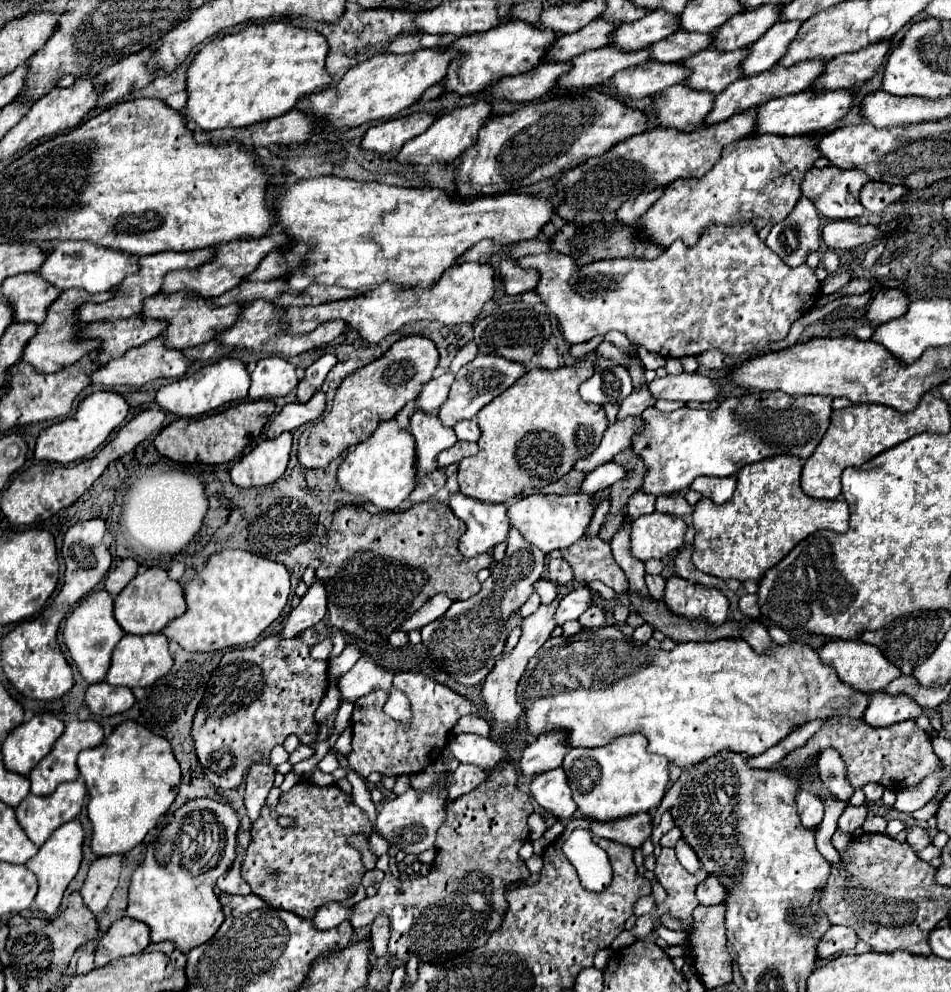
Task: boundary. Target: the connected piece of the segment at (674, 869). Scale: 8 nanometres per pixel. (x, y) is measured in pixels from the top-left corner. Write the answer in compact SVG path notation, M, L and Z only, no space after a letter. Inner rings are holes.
M662 847L662 853L656 859L654 873L668 893L664 903L658 905L656 919L660 921L664 913L670 913L674 919L686 925L686 931L692 931L692 911L698 907L696 887L708 877L708 871L700 867L696 873L688 873L680 865L674 849Z

